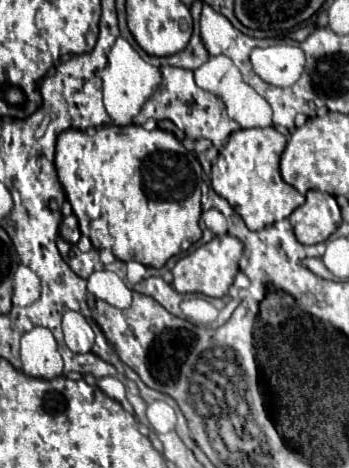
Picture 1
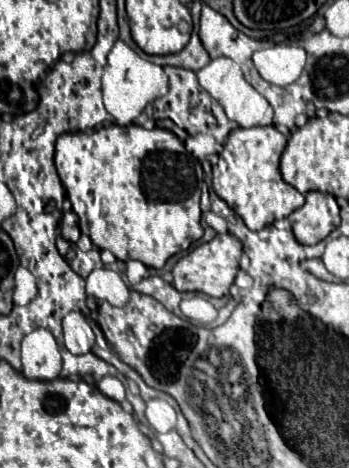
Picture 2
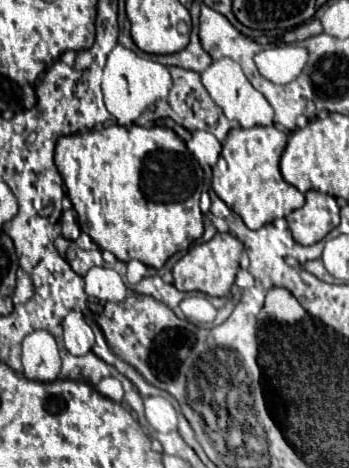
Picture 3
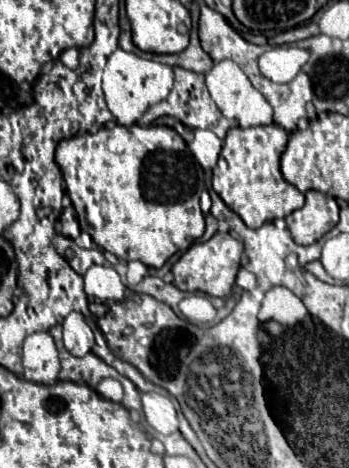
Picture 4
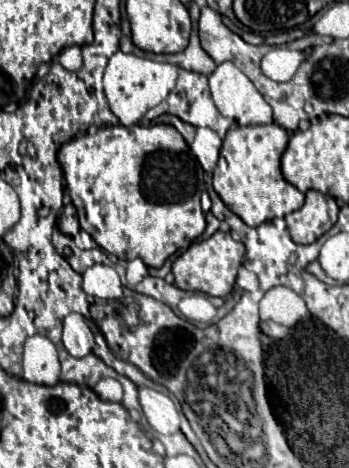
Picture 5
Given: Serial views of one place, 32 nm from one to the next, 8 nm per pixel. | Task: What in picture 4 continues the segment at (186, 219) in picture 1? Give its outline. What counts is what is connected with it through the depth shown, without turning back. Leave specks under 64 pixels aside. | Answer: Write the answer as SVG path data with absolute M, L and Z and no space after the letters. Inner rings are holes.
M114 124L114 126L102 126L96 134L84 134L84 136L72 136L68 140L60 140L58 148L56 148L56 164L60 166L60 172L64 176L64 182L66 182L66 192L74 204L74 210L76 210L76 216L78 216L78 222L80 222L80 228L84 232L88 232L92 236L92 240L106 252L112 252L118 260L124 260L124 262L130 262L130 260L140 260L144 262L146 266L152 266L152 268L162 268L164 262L176 254L176 252L184 252L192 246L194 240L198 240L202 234L204 234L204 214L200 208L200 194L204 190L204 180L200 180L200 166L198 166L198 174L196 174L196 162L194 158L190 156L188 152L188 146L186 142L180 138L180 134L168 126L120 126L120 124Z

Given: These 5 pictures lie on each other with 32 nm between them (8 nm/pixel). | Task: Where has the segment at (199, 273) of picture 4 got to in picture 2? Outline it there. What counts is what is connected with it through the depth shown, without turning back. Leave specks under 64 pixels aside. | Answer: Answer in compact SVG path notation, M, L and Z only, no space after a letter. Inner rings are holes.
M216 234L210 242L194 248L190 254L186 254L184 258L180 258L176 262L176 266L172 268L174 274L174 288L178 292L202 292L206 296L214 296L214 298L222 298L228 294L236 272L238 272L238 262L242 256L242 244L238 238L234 238L232 234Z

